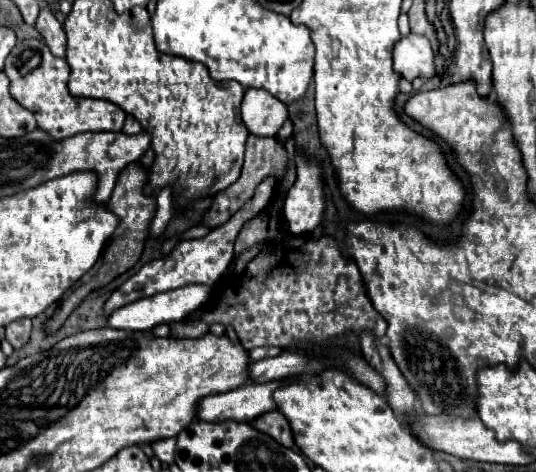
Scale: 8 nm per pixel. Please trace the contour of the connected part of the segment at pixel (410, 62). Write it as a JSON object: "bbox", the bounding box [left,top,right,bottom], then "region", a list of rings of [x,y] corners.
{"bbox":[394,34,436,82],"region":[[[408,34],[400,38],[400,42],[394,48],[394,70],[410,82],[414,78],[434,78],[436,66],[430,40],[420,34]]]}

